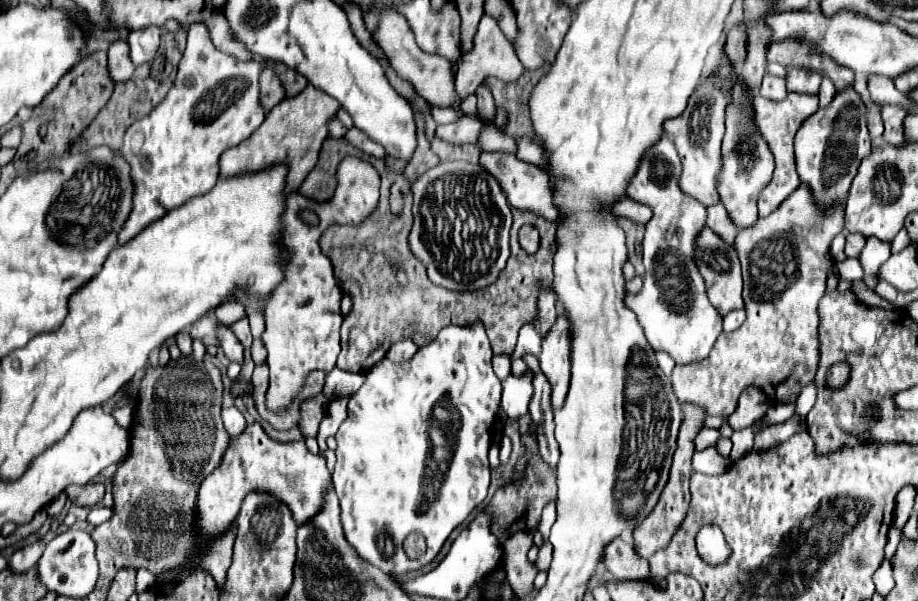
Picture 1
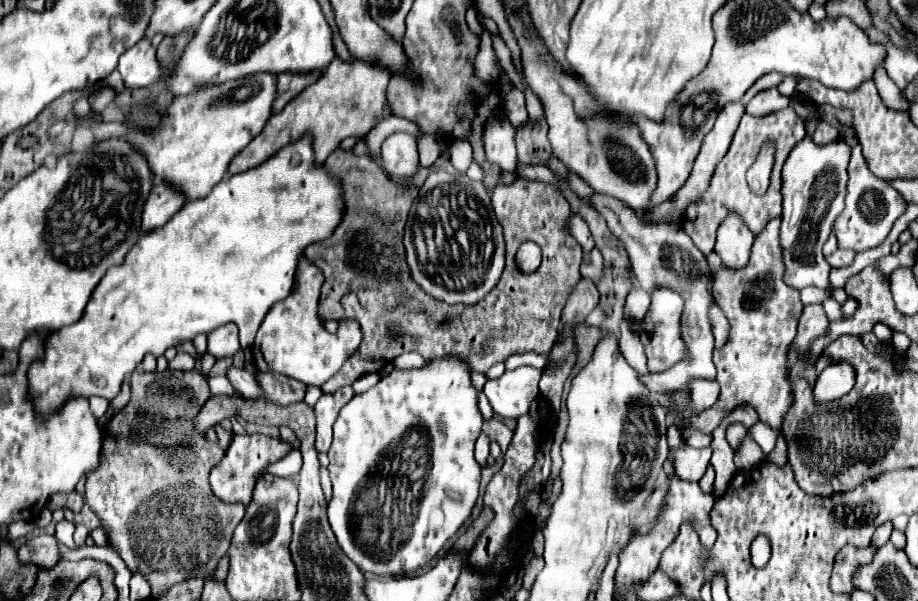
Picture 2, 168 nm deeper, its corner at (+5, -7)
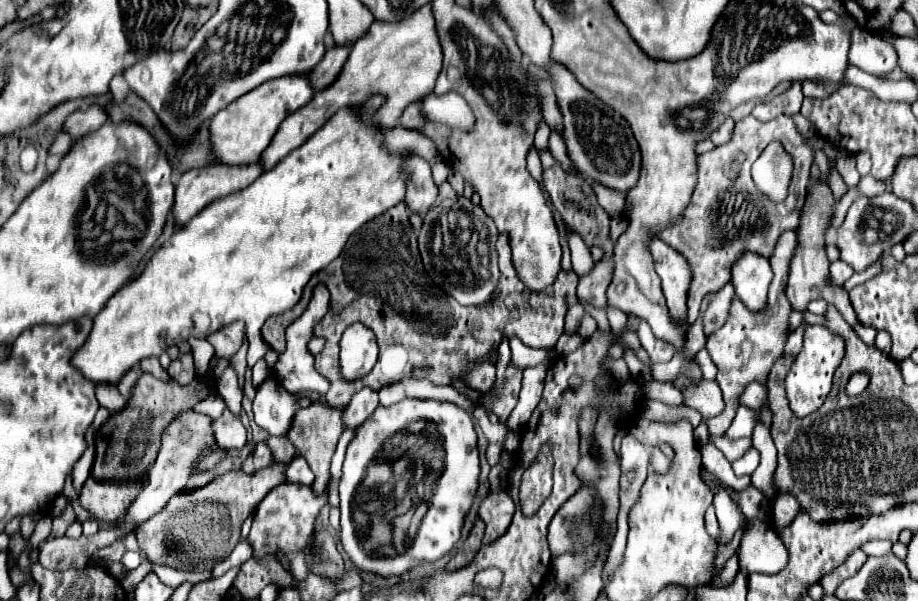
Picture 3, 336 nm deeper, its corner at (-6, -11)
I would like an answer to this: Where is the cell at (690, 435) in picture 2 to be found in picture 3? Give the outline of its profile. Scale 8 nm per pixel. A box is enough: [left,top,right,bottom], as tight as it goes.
[701,446,751,490]

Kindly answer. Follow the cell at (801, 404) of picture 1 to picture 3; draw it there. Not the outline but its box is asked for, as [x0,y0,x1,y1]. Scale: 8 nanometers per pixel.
[773,494,799,536]

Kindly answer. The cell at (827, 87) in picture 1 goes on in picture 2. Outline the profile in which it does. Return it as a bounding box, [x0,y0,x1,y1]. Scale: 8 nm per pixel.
[812,120,840,144]

